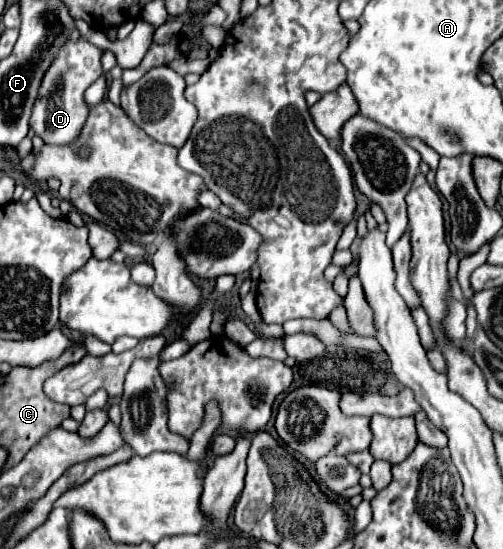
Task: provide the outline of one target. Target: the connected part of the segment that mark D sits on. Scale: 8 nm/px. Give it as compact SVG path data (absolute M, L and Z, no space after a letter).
M78 37L76 41L68 39L66 45L62 45L62 51L58 51L58 55L54 57L54 63L42 77L42 87L38 89L38 99L30 117L30 127L44 143L66 147L78 141L78 135L82 133L82 127L86 123L86 115L90 113L84 93L90 83L94 83L102 75L102 53L104 51L100 47L92 45L84 37Z

